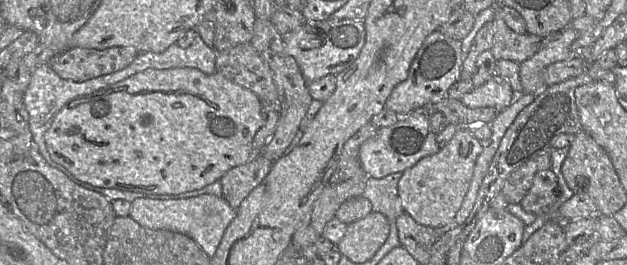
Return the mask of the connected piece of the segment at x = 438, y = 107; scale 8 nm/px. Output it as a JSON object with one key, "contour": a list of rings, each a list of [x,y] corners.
{"contour":[[[444,98],[416,110],[421,110],[428,116],[434,112],[441,112],[446,117],[448,124],[455,124],[459,128],[468,129],[479,124],[490,124],[499,113],[492,107],[470,108],[460,100],[452,98]]]}

